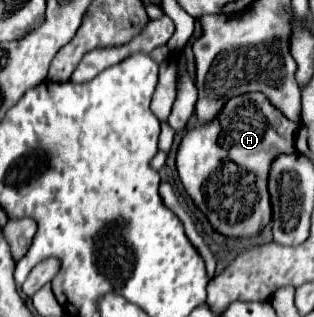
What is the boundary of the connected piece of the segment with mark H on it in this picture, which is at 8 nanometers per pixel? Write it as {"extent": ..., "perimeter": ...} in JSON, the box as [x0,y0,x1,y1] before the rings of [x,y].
{"extent":[176,92,298,238],"perimeter":[[[248,92],[242,96],[232,98],[220,116],[206,126],[194,126],[182,140],[176,156],[176,168],[182,186],[186,188],[188,196],[194,200],[196,208],[210,220],[212,228],[228,238],[254,238],[268,226],[272,218],[270,210],[270,196],[268,196],[268,168],[270,162],[280,154],[292,154],[294,148],[294,134],[298,124],[284,118],[270,100],[262,92]]]}

